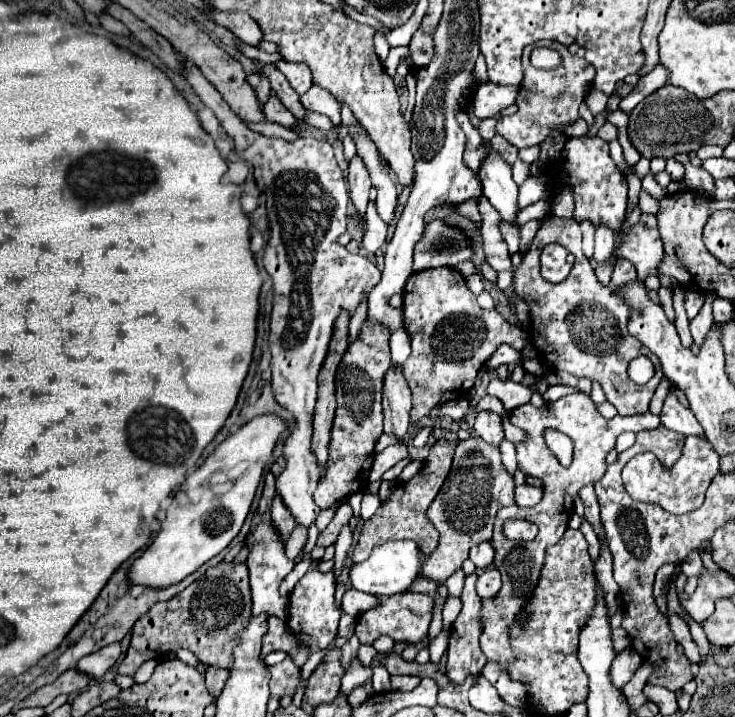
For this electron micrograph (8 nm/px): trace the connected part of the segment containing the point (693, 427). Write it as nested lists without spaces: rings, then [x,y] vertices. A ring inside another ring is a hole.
[[[674,390],[668,392],[668,396],[664,400],[660,420],[666,428],[680,432],[680,434],[686,434],[686,436],[702,436],[704,434],[700,422],[694,418],[694,414],[684,404],[680,404]]]

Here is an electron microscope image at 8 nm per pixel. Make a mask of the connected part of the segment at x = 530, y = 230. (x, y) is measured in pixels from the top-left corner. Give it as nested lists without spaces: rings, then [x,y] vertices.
[[[537,219],[531,220],[521,227],[521,241],[519,246],[520,256],[524,256],[530,249],[536,230],[538,230]]]

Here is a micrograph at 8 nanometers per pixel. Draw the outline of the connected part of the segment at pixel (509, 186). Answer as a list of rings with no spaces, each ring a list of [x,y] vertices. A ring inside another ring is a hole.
[[[484,142],[488,148],[488,156],[482,162],[482,168],[478,172],[478,178],[482,182],[482,192],[490,200],[490,204],[498,210],[500,218],[504,222],[516,224],[518,218],[518,184],[512,180],[512,168],[510,164],[502,162],[494,150],[490,150],[488,142]]]

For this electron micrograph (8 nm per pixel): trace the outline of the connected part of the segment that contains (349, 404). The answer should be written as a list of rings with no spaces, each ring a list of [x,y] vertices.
[[[364,320],[364,326],[360,330],[360,336],[348,346],[346,354],[342,356],[342,362],[338,366],[336,372],[336,418],[332,424],[332,438],[330,438],[330,446],[328,446],[328,466],[326,472],[322,474],[318,488],[314,492],[314,502],[320,508],[328,508],[332,506],[336,500],[344,500],[348,496],[352,496],[354,492],[360,492],[364,488],[364,480],[370,474],[370,466],[374,460],[374,446],[376,440],[382,434],[382,378],[386,374],[386,370],[390,368],[390,332],[378,324],[378,322],[368,322]]]

